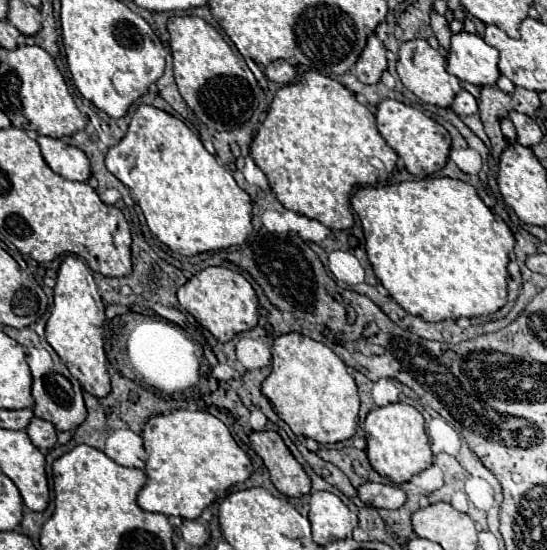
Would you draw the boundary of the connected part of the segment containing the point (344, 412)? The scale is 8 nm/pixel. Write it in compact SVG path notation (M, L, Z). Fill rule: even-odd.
M301 333L275 337L271 355L271 373L263 381L261 391L291 431L323 445L351 439L359 425L359 393L347 365L327 345Z

